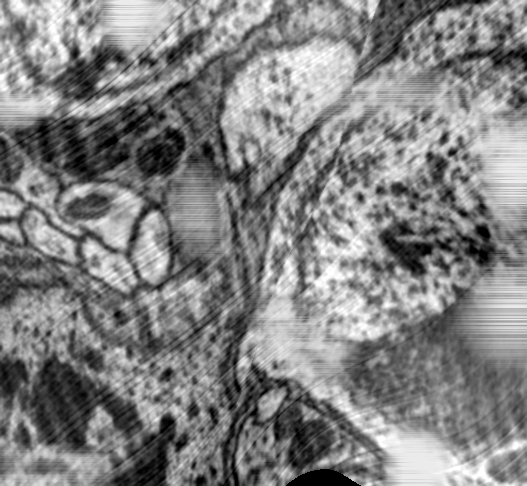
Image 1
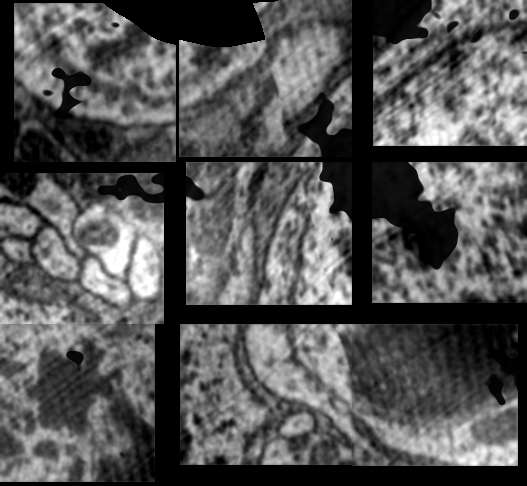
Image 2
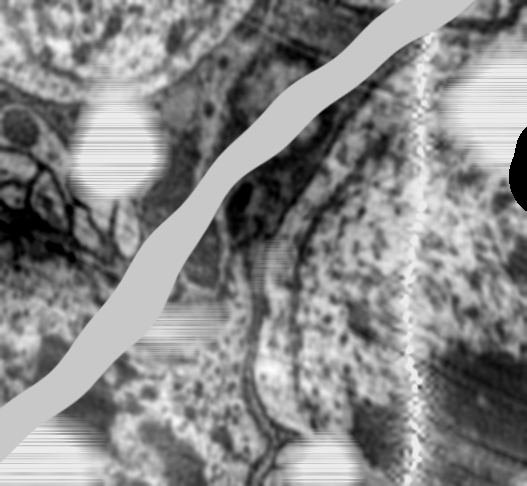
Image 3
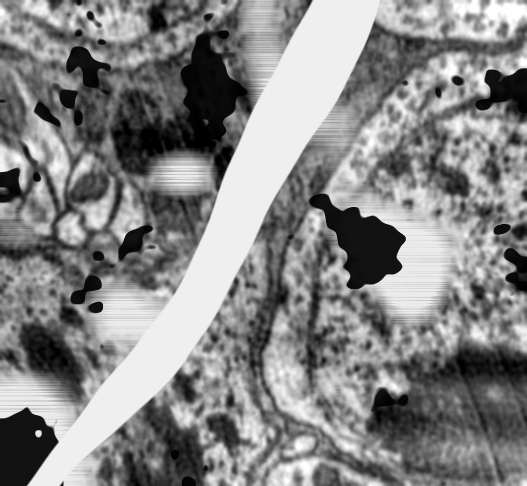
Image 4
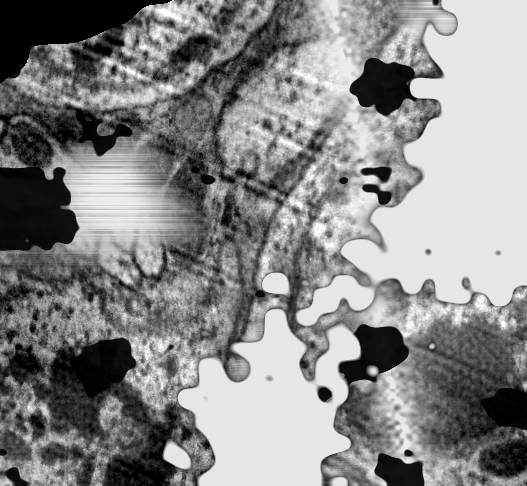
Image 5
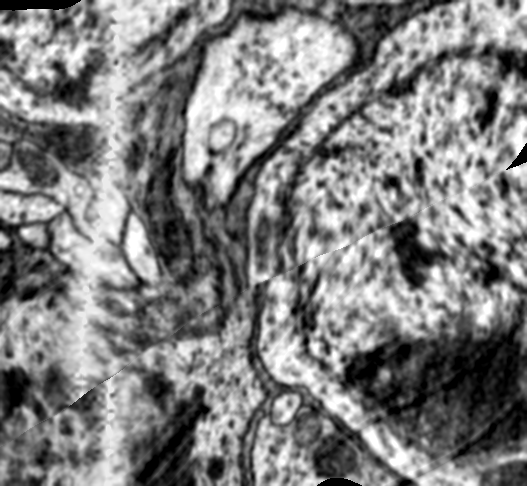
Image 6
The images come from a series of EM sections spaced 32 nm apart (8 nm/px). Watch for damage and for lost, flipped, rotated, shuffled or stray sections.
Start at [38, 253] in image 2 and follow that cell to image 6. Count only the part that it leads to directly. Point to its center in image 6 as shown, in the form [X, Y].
[72, 250]

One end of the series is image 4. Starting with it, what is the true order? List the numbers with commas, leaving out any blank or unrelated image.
4, 3, 2, 5, 1, 6

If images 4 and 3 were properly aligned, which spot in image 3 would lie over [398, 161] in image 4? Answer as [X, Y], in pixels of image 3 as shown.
[384, 150]

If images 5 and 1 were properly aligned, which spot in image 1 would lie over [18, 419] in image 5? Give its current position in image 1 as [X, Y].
[2, 435]

